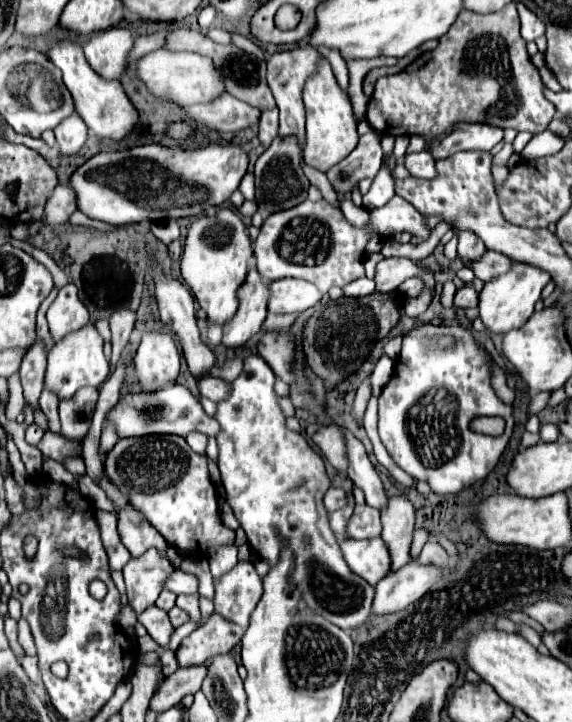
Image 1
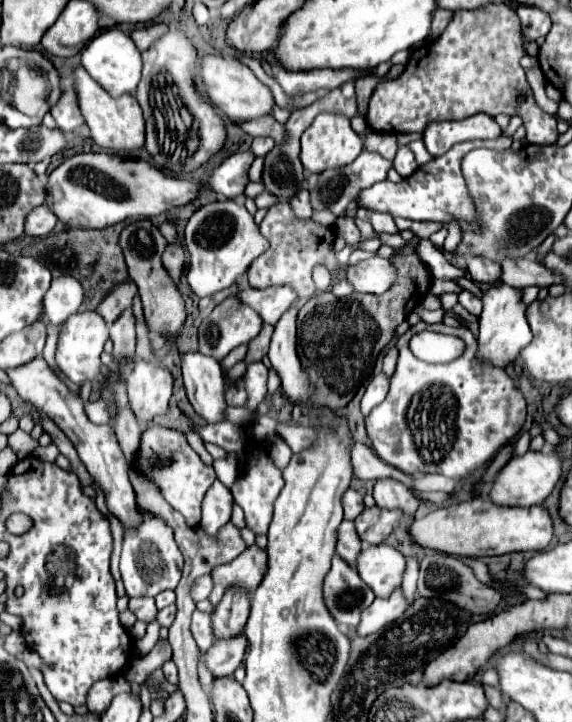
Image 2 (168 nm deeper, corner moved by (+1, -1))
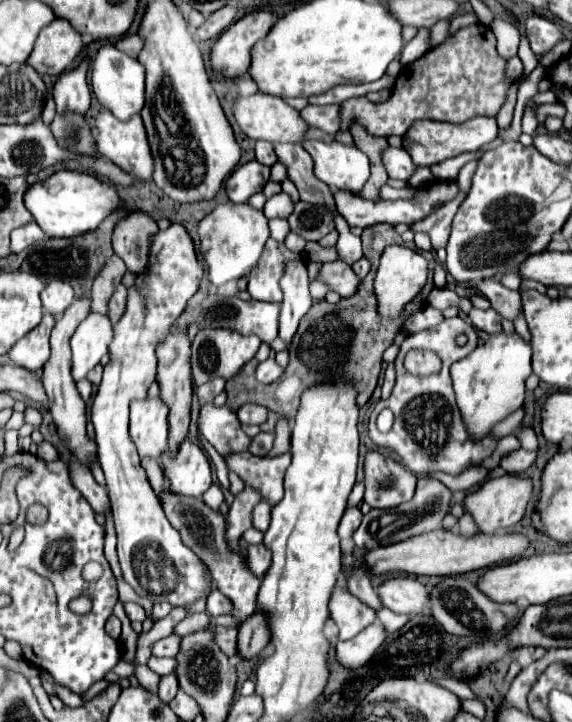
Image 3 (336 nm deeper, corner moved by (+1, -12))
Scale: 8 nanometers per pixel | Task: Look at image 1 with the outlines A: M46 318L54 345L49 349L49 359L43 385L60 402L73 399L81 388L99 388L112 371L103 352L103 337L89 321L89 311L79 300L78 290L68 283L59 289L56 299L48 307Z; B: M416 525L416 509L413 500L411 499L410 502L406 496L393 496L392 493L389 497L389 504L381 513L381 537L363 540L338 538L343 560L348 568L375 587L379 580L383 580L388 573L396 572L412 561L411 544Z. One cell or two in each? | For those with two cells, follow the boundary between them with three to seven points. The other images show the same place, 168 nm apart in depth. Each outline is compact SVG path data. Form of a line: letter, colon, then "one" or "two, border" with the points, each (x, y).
A: two, border (89, 321), (77, 332), (66, 335), (55, 343)
B: two, border (381, 537), (388, 553), (389, 568), (391, 570)

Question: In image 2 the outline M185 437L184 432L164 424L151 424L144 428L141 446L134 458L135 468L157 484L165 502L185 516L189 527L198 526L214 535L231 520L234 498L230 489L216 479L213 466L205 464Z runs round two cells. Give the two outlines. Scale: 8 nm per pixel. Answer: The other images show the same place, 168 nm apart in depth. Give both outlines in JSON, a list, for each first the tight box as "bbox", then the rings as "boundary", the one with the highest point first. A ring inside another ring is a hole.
[{"bbox":[134,424,216,527],"boundary":[[[151,424],[149,428],[143,429],[141,446],[134,462],[138,472],[157,484],[165,502],[185,516],[189,527],[196,527],[202,519],[203,498],[216,481],[216,474],[213,466],[205,464],[185,437],[184,432],[164,424]]]},{"bbox":[198,479,233,535],"boundary":[[[216,479],[203,498],[202,519],[198,527],[209,535],[217,534],[219,528],[231,520],[233,501],[230,489]]]}]

